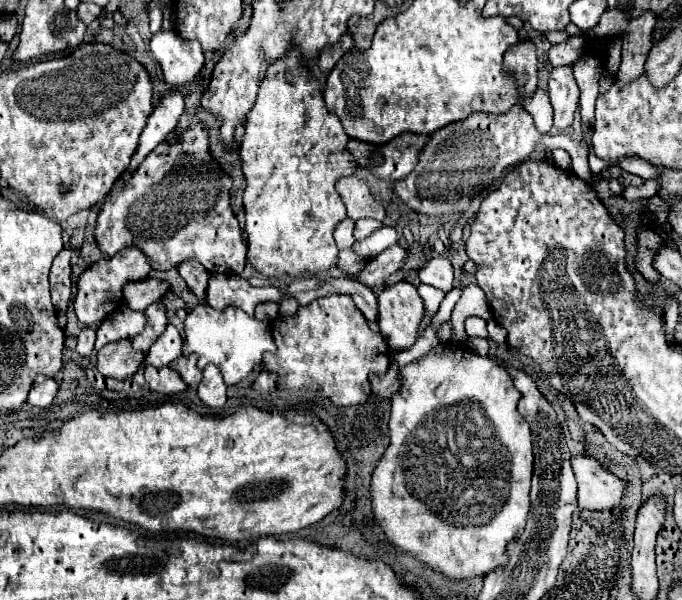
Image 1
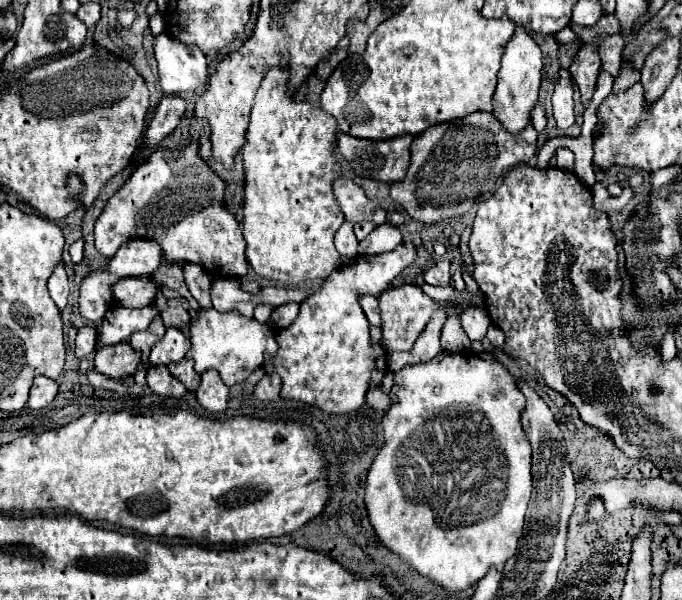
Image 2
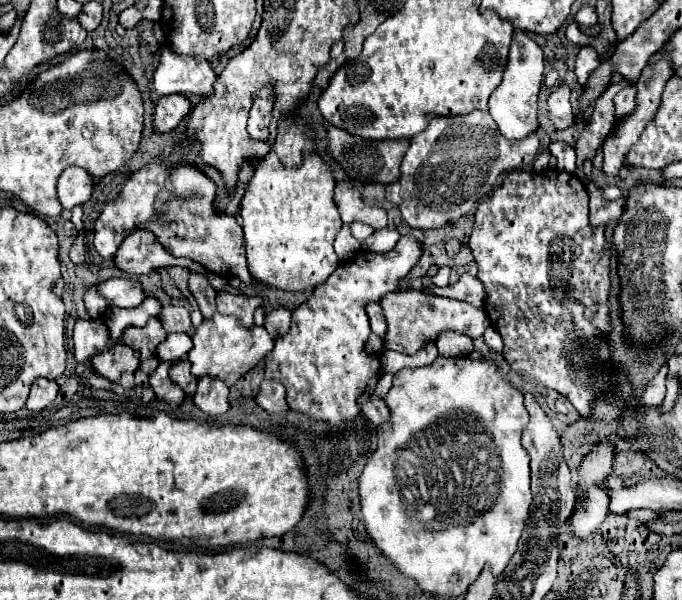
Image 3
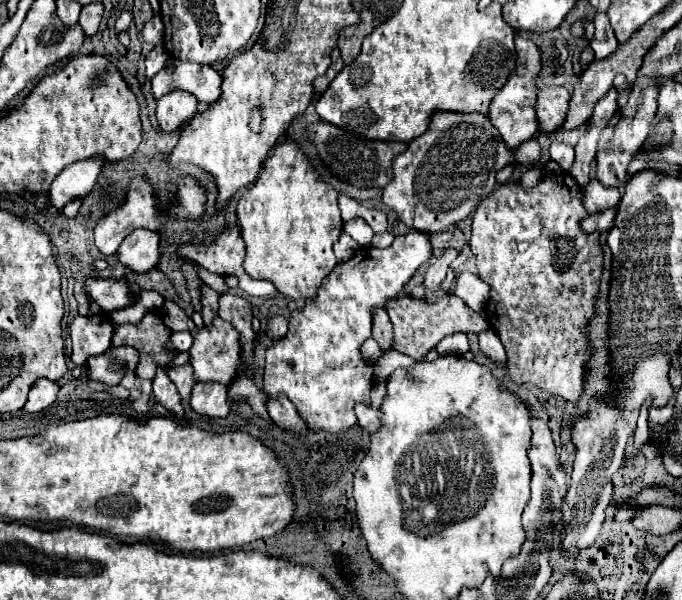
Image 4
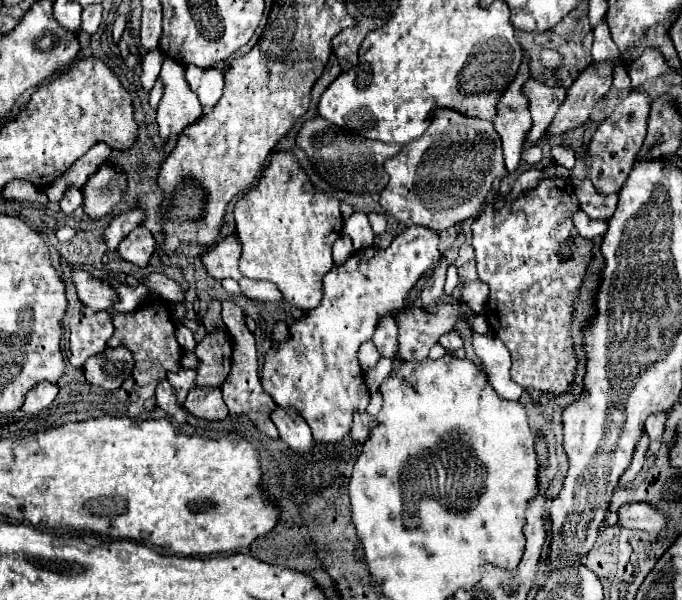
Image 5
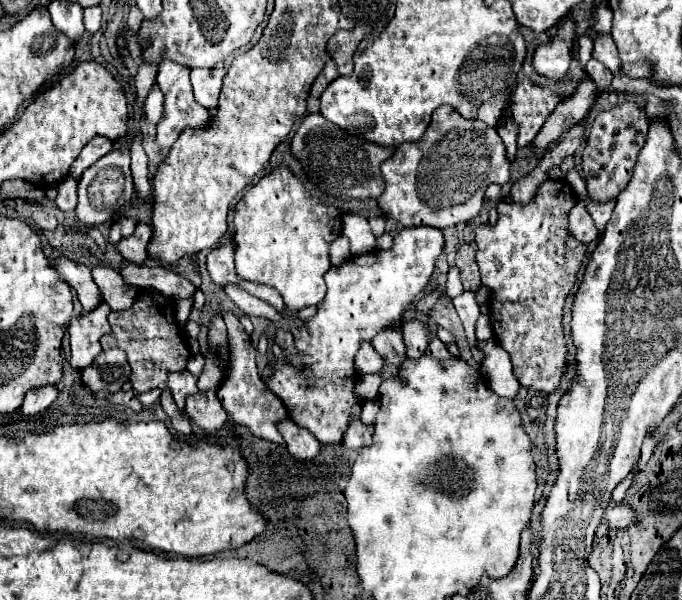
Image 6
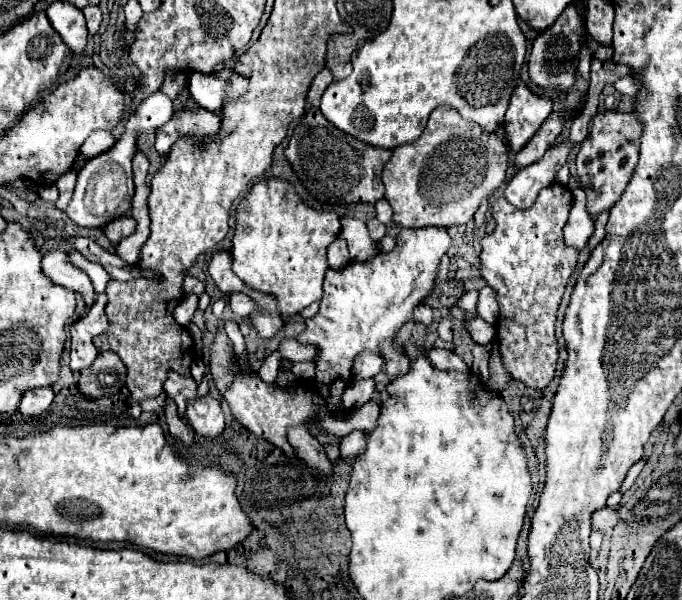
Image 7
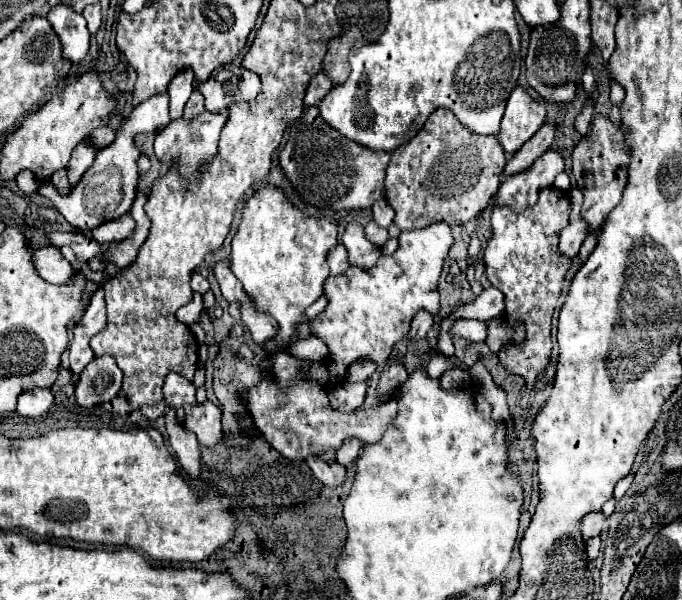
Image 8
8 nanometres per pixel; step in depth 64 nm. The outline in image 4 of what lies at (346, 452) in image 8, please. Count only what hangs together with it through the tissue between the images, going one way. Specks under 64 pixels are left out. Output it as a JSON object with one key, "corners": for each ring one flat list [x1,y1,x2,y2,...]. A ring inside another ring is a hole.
{"corners":[[358,404,356,406,356,416,358,416,358,426,364,432,376,432,376,428,380,426,380,410,372,410,370,406]]}

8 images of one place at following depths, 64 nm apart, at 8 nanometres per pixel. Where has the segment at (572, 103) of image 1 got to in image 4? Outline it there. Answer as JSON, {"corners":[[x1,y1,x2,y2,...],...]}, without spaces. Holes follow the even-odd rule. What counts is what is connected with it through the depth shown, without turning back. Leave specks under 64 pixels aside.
{"corners":[[542,88,536,98,536,116,538,116,538,131,535,140,542,150,548,153,552,143,564,143,575,147,579,140,579,131,559,131,558,126,566,114,566,106,570,100,566,88]]}

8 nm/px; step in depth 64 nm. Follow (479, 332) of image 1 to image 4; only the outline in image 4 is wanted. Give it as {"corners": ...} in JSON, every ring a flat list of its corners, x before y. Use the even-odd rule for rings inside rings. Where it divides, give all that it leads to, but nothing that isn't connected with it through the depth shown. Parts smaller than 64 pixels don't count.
{"corners":[[446,294,434,302,426,300,414,300,408,296,398,296,396,300,388,302,386,308,392,324,394,324,394,350,414,358,414,360,424,360,424,356,436,348,436,344,454,332,484,332,490,328,486,316,472,312,458,296]]}

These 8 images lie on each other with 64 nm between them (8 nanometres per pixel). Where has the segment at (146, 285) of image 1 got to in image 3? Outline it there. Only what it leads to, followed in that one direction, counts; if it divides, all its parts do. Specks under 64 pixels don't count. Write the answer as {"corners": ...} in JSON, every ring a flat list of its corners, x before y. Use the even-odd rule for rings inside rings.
{"corners":[[112,278,96,286,100,296,116,308,134,308,140,306,146,298,142,286,132,278]]}

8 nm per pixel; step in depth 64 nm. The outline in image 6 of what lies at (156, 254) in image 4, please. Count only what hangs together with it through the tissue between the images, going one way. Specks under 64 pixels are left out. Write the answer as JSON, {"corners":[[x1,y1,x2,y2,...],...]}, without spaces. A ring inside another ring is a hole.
{"corners":[[140,222,132,236,128,236,128,238,118,242,118,250,120,250,122,258,128,260,128,262,142,264,146,260,146,246,148,246,150,238,152,238,150,224,148,222]]}

